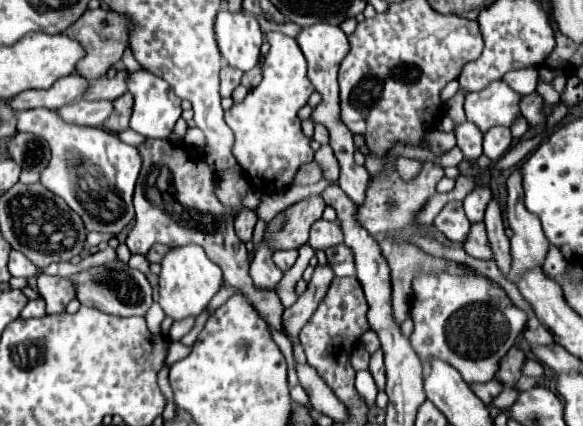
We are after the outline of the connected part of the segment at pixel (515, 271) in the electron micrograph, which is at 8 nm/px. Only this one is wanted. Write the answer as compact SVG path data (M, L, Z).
M516 169L508 177L506 187L508 187L506 217L508 217L510 229L514 231L514 235L510 239L510 249L512 249L510 281L516 283L524 271L528 271L534 265L544 263L544 257L548 251L548 241L546 241L546 235L542 233L538 217L534 217L524 205L520 169Z

